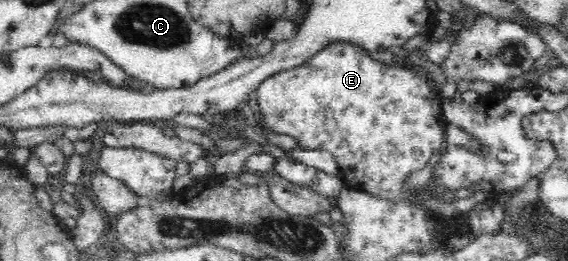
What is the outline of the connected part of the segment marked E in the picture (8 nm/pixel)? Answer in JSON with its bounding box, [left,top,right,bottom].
[256,42,445,206]

